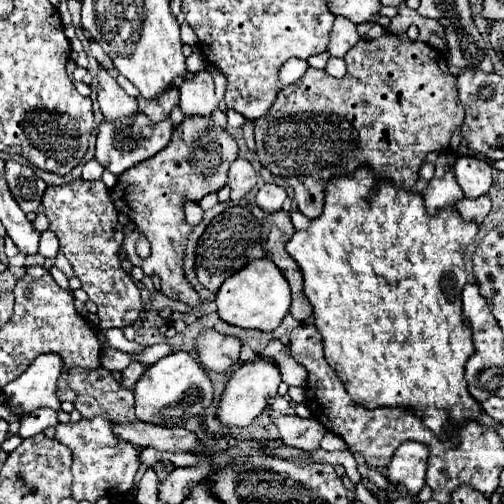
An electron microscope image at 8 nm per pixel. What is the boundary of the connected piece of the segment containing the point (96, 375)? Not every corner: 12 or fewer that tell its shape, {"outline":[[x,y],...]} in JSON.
{"outline":[[67,370],[83,418],[137,420],[133,392],[109,370]]}

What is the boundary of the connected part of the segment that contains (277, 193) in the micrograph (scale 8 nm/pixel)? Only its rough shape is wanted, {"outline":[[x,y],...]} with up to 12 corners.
{"outline":[[265,184],[257,192],[257,206],[263,212],[281,210],[285,188]]}

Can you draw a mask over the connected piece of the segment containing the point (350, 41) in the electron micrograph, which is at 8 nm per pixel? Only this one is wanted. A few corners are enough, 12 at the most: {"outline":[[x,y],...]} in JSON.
{"outline":[[335,18],[329,54],[343,58],[361,36],[355,24]]}

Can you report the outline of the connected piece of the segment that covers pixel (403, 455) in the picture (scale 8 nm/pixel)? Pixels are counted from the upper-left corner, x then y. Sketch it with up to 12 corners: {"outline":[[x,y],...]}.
{"outline":[[405,442],[395,450],[389,480],[411,496],[425,486],[429,448]]}

